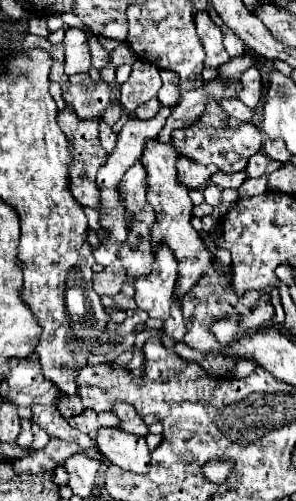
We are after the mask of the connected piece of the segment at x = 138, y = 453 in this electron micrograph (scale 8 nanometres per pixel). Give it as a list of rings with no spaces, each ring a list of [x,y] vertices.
[[[100,427],[96,437],[100,453],[114,465],[132,471],[146,473],[150,469],[150,449],[144,437],[126,433],[120,427]]]

